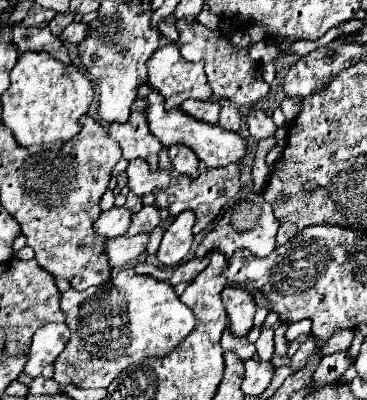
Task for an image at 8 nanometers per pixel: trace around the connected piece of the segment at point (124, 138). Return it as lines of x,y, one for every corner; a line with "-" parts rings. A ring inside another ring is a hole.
136,101
132,105
130,119
122,125
110,125
110,137
118,141
122,147
122,157
132,161
136,157
144,159
152,171
158,169
158,153
162,151
160,139
156,139
148,131
148,123
144,117
144,101

